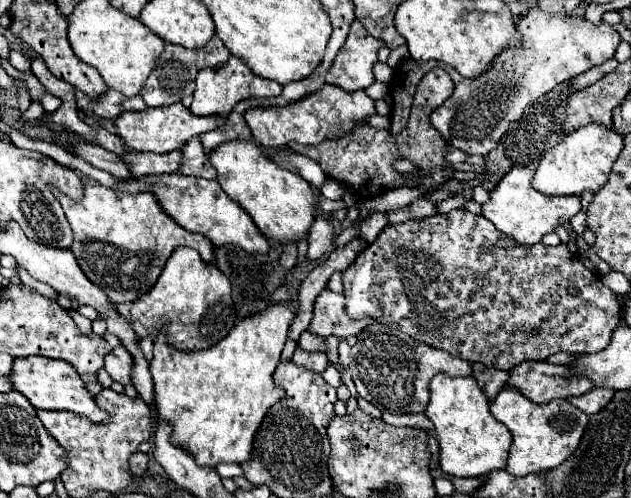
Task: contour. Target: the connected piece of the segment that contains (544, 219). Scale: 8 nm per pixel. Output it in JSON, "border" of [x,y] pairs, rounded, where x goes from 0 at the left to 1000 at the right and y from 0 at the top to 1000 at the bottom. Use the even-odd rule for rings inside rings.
{"border":[[[813,335],[791,371],[778,384],[778,404],[765,412],[765,432],[800,472],[810,472],[819,488],[848,492],[867,468],[880,468],[883,452],[902,448],[921,424],[921,392],[892,392],[892,396],[870,396],[842,376],[848,343],[838,335]]]}

